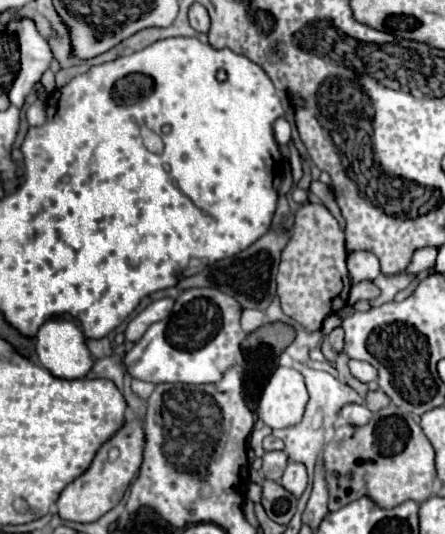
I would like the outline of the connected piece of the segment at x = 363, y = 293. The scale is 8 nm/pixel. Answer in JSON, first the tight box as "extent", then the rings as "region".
{"extent":[348,282,380,304],"region":[[[360,282],[356,284],[352,290],[350,290],[350,298],[348,298],[348,304],[354,304],[356,300],[372,300],[380,294],[380,290],[372,284],[372,282]]]}

